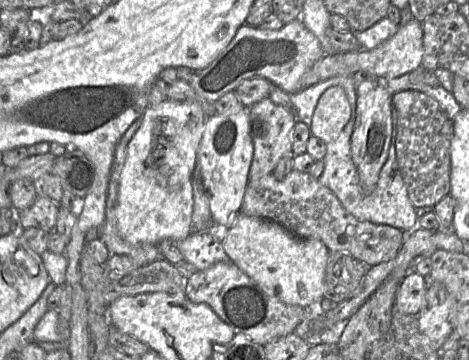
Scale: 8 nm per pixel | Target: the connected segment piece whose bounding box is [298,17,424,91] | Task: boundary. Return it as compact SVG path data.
M413 17L405 25L398 26L397 32L391 38L372 50L362 49L354 52L324 55L301 77L298 91L332 77L352 76L357 71L370 72L378 78L396 78L422 69L421 63L424 55L422 23Z

